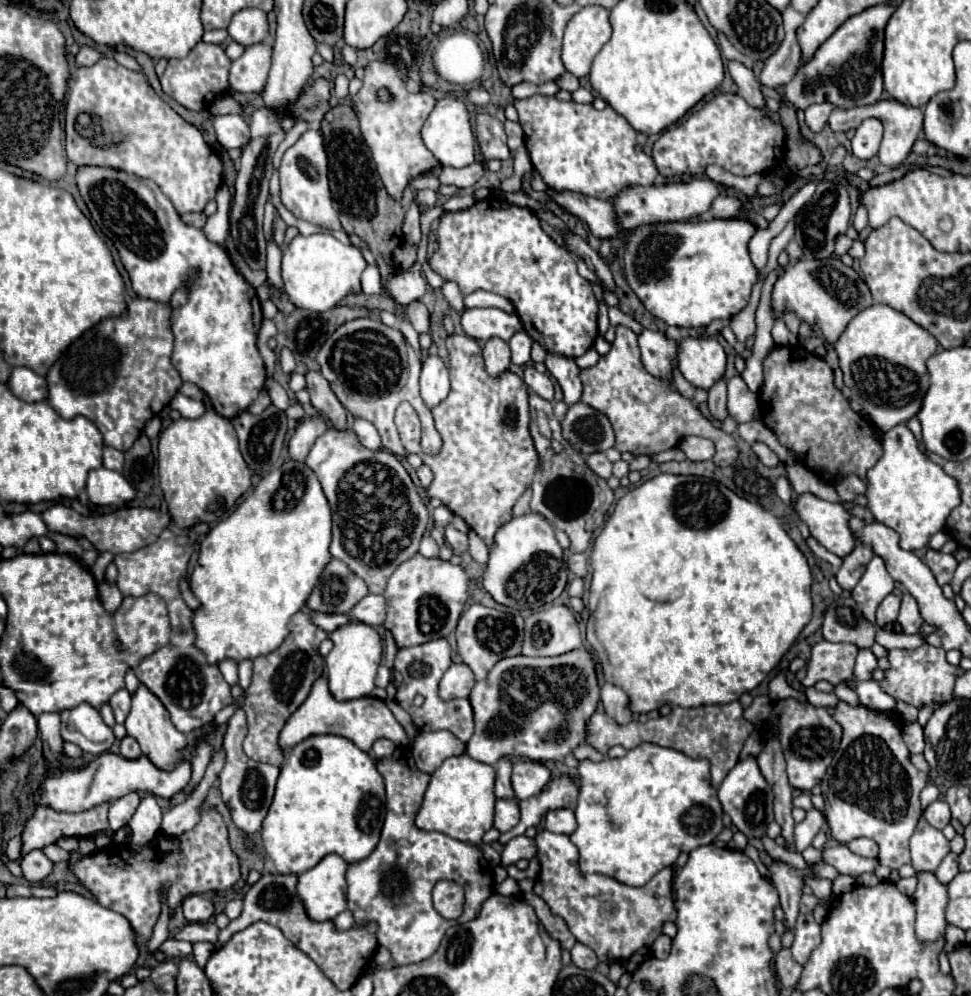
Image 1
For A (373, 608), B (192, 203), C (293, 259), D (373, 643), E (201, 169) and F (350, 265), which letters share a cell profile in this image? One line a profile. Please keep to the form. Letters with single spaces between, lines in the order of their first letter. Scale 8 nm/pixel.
A
B E
C F
D

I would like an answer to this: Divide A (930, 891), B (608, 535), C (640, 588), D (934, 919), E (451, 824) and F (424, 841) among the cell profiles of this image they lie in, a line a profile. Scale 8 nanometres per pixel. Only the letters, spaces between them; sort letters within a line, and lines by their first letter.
A D
B C
E
F

